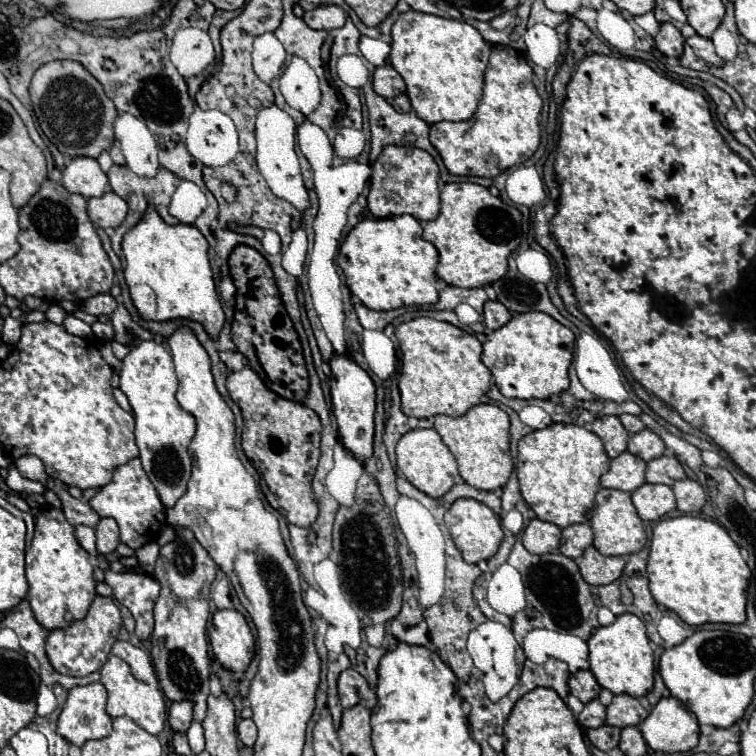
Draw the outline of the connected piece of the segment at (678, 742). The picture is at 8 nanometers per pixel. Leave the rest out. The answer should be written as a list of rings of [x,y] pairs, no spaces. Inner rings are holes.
[[[675,697],[661,699],[639,729],[653,751],[687,753],[693,751],[699,741],[695,715]]]

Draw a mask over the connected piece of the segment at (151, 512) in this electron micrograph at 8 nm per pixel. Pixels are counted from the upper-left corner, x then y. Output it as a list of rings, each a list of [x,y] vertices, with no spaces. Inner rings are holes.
[[[135,457],[129,463],[117,467],[115,473],[113,473],[111,483],[107,483],[101,489],[97,489],[97,493],[89,501],[89,505],[99,513],[101,518],[113,517],[119,523],[121,541],[127,547],[135,549],[135,551],[139,547],[143,547],[145,543],[153,541],[157,531],[161,531],[163,525],[165,525],[165,507],[159,501],[159,495],[157,495],[155,487],[147,479],[139,457]]]

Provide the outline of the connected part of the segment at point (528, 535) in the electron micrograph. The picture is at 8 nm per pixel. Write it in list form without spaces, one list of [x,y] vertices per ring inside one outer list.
[[[531,519],[523,531],[523,545],[529,553],[549,553],[559,547],[561,529],[553,523]]]

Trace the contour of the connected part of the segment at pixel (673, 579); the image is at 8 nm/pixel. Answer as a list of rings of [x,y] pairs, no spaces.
[[[681,515],[655,525],[647,563],[649,589],[657,603],[677,613],[687,625],[743,623],[749,575],[739,547],[717,521]]]

